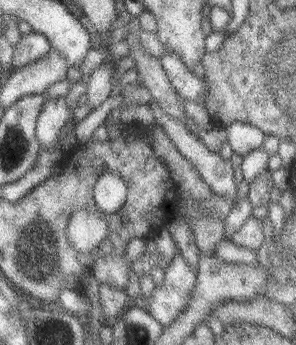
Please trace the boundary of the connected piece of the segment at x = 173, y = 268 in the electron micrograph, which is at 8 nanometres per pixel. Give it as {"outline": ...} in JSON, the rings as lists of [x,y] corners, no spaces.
{"outline":[[[173,255],[165,268],[165,280],[149,296],[137,300],[162,327],[169,326],[185,310],[195,281],[195,271],[181,255]]]}

